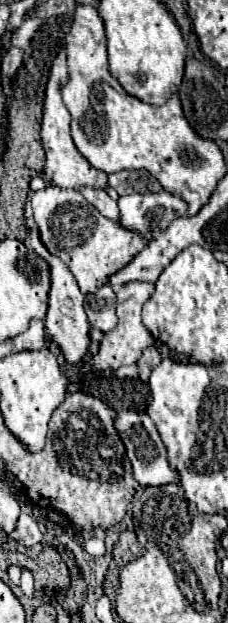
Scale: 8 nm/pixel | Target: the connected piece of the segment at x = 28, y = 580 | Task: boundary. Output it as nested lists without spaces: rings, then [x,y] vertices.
[[[24,569],[20,578],[20,587],[23,593],[29,597],[33,598],[35,589],[34,589],[34,578],[33,574],[29,569]]]

